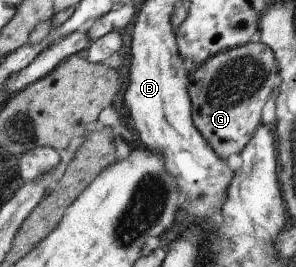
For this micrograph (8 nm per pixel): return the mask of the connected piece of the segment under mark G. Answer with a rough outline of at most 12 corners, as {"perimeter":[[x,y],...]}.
{"perimeter":[[246,42],[191,67],[192,126],[240,152],[280,86],[272,50]]}

